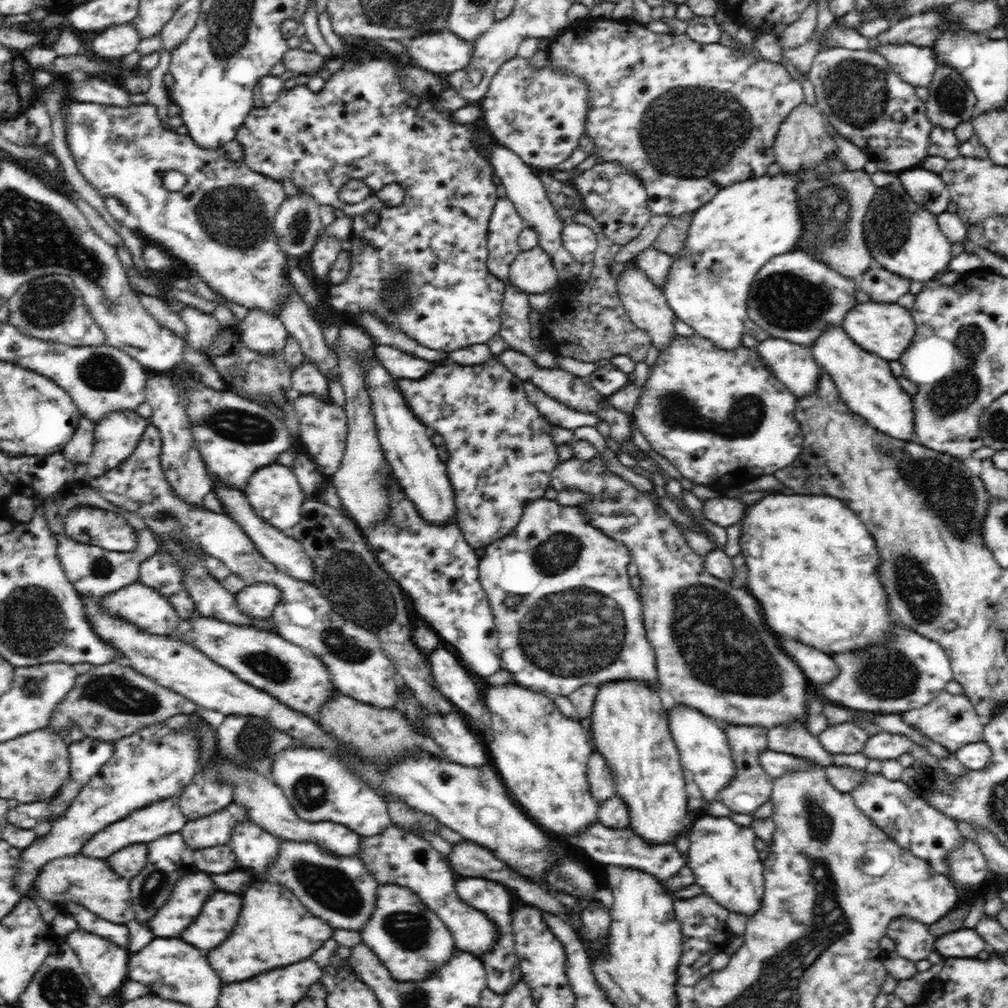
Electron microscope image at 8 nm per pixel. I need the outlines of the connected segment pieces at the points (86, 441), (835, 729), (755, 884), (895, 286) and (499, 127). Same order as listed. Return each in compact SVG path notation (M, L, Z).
M82 415L81 418L72 440L66 443L65 448L61 452L66 460L76 465L88 463L95 443L95 423L85 419Z
M850 721L830 725L818 736L820 744L835 754L856 754L870 738L868 733Z
M704 816L693 822L691 829L687 833L690 840L689 854L687 856L687 866L695 874L695 883L702 887L703 892L720 906L730 913L738 913L750 918L763 900L763 861L758 857L759 851L756 846L757 833L751 826L738 826L730 818L712 818Z
M870 268L858 280L857 288L862 288L874 302L896 302L900 296L908 294L910 279L894 276L882 268Z
M510 57L499 66L488 90L478 102L484 110L484 126L500 145L515 152L535 171L552 172L568 160L578 140L585 134L589 107L586 83L576 75L560 75L546 70L532 70L526 57Z

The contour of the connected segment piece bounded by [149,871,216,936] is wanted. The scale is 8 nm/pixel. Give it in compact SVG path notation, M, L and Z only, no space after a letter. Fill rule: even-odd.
M198 871L184 876L174 885L174 896L166 900L166 908L153 918L154 926L149 926L154 928L154 936L180 936L180 932L194 922L206 898L216 892L211 876Z

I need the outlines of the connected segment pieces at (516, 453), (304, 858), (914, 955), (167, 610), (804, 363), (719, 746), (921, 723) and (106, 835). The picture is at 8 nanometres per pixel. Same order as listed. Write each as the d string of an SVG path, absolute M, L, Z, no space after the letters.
M490 358L486 362L477 365L459 365L451 361L445 364L437 364L426 376L420 378L420 380L395 378L393 380L393 386L395 386L398 392L402 394L403 398L406 399L407 406L410 407L410 410L418 417L420 423L426 425L431 433L438 434L444 438L448 453L448 458L445 461L447 473L450 483L454 488L454 493L457 494L456 526L460 527L466 542L475 549L485 547L486 545L492 544L492 542L498 540L500 537L506 536L511 529L516 528L521 516L524 514L526 504L544 497L544 490L548 488L548 484L551 484L552 470L559 464L556 446L552 444L552 436L550 436L552 424L550 424L548 420L544 420L544 416L540 416L540 412L536 410L536 406L532 406L532 403L526 399L522 380L519 378L517 379L514 373L510 372L498 359Z
M282 840L280 856L270 866L271 882L291 890L310 912L340 931L360 932L377 910L380 881L358 856L340 856L323 850L314 842Z
M907 914L896 916L887 928L887 936L895 943L897 954L916 963L926 960L934 950L934 936L928 924L920 924Z
M144 583L129 584L102 598L102 605L150 633L166 635L177 629L178 613L166 596Z
M771 336L758 342L757 352L775 377L796 398L815 389L821 368L813 359L811 345Z
M679 704L672 706L669 716L672 737L677 745L681 763L692 772L692 780L701 789L704 799L713 801L722 789L730 786L730 782L736 778L736 761L733 759L725 729L719 722L702 714L702 711Z
M944 690L929 704L900 715L906 724L953 753L964 745L984 740L985 719L975 712L972 702L965 695L950 694Z
M164 797L156 799L151 804L135 809L130 816L124 816L122 820L114 824L106 825L100 832L90 837L90 840L80 849L85 856L104 857L107 859L111 854L118 852L121 848L131 844L147 844L158 837L180 832L188 822L186 813L180 808L180 797Z

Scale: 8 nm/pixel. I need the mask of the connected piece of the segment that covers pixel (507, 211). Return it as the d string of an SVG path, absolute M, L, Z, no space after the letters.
M509 198L496 200L487 232L487 264L489 271L502 281L509 278L510 264L521 251L518 237L527 227Z

